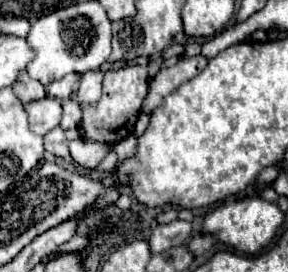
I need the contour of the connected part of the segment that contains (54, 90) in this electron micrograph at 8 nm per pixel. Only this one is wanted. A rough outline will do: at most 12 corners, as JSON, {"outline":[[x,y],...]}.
{"outline":[[77,73],[47,85],[53,99],[67,99],[79,89]]}

